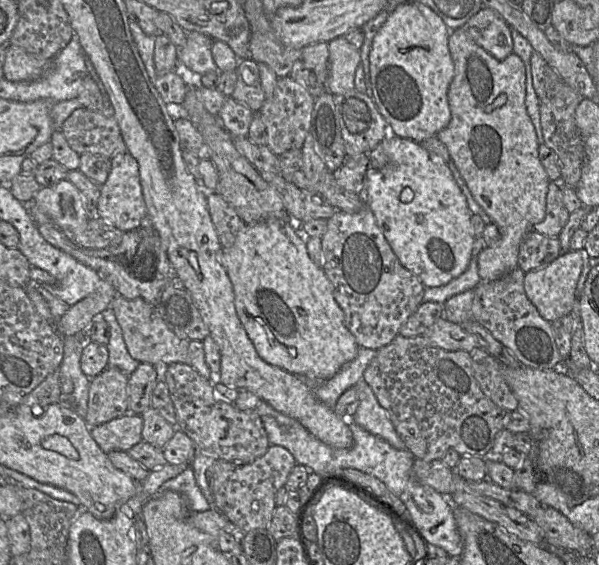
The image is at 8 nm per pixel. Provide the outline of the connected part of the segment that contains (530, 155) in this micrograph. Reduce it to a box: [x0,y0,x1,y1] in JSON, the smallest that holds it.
[436,28,550,281]

